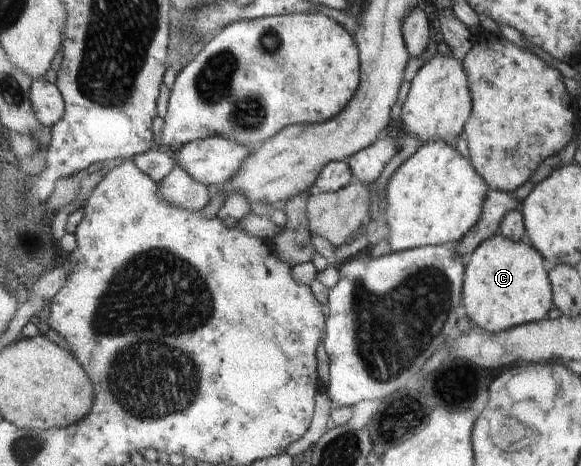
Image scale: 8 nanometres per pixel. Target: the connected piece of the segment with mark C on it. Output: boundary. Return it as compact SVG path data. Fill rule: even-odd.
M500 232L484 240L468 256L463 272L463 305L466 315L479 328L487 332L498 333L530 322L539 322L546 318L554 302L552 286L548 276L548 265L544 258L530 245L523 242L513 242Z

